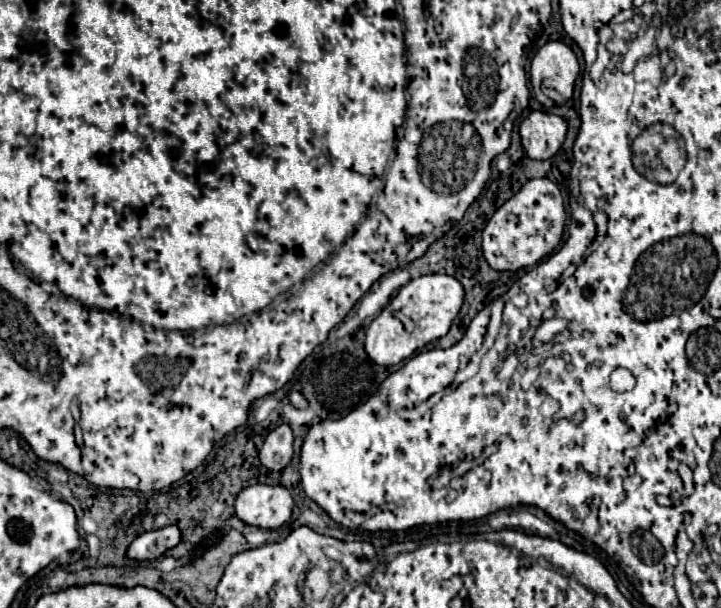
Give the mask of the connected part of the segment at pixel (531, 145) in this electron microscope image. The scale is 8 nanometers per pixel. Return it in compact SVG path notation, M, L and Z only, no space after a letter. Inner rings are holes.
M532 111L520 123L522 149L534 161L552 159L560 151L566 133L568 133L566 119L546 111Z

